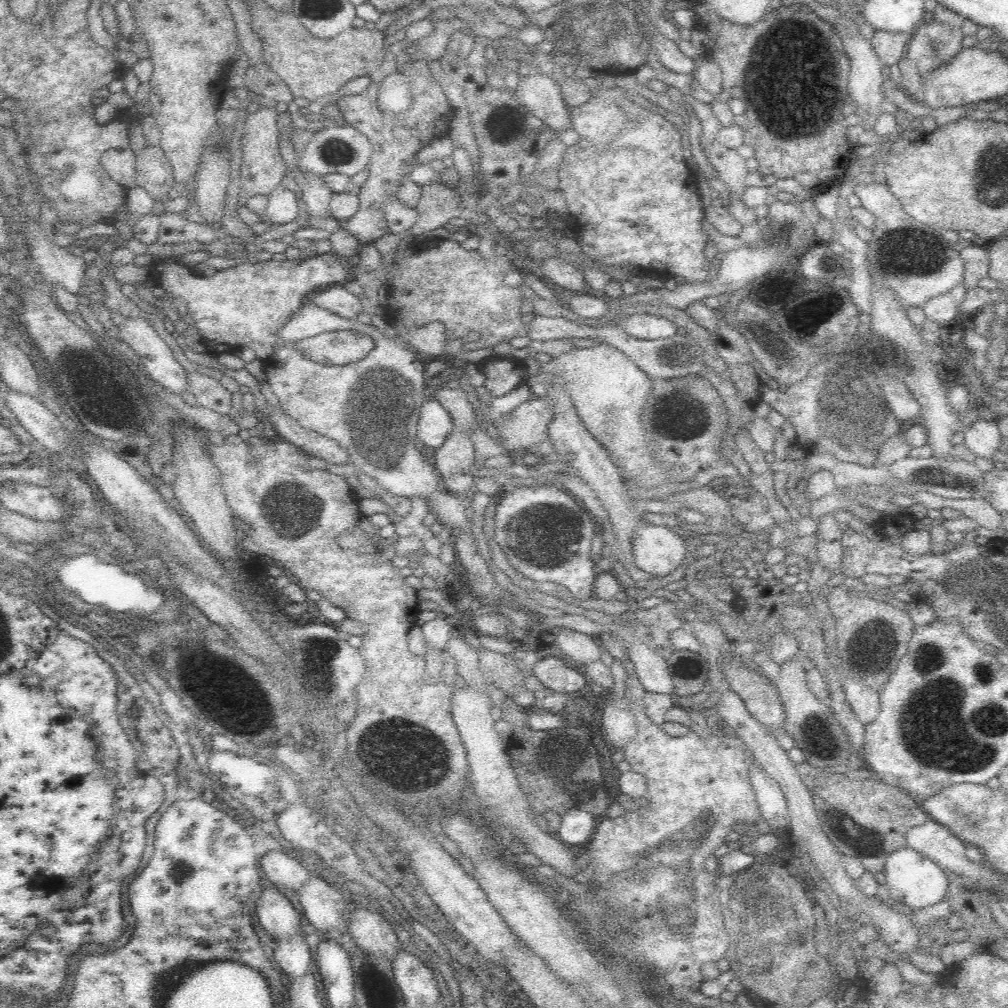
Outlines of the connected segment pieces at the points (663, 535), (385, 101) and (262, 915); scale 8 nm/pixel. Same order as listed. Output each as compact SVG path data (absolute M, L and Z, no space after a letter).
M669 522L659 526L654 525L654 523L644 523L638 528L633 540L634 566L644 570L649 575L663 579L674 572L677 566L682 563L684 554L687 552L684 541L685 536Z
M398 70L384 77L380 83L376 103L384 112L402 112L411 105L410 85Z
M276 887L267 888L256 900L256 912L262 928L273 939L298 934L300 915L290 900Z

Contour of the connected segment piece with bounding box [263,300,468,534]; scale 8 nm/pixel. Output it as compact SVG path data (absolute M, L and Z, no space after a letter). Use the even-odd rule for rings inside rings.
M308 300L278 333L277 347L268 361L263 362L263 368L271 390L278 397L279 407L288 416L298 420L300 426L336 440L348 451L351 456L350 463L358 466L363 474L375 479L377 484L382 484L383 492L402 501L409 501L413 496L423 496L429 500L431 512L437 516L438 522L452 528L455 534L464 530L468 517L464 512L463 496L457 497L445 490L442 487L441 474L434 466L427 464L428 461L416 450L417 422L424 402L424 380L427 377L426 362L415 350L403 347L390 337L384 336L372 324L364 324L358 319L342 318ZM335 330L356 330L367 334L375 340L375 347L366 358L344 366L318 364L300 353L298 340Z

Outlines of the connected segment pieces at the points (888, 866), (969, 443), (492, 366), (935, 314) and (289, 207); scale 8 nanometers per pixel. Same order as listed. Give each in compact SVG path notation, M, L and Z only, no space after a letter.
M904 847L891 852L884 865L885 883L890 892L890 903L908 911L934 905L945 898L948 879L944 869L916 850Z
M978 417L965 428L964 432L964 446L975 457L994 459L994 453L1000 450L999 446L1003 442L1002 435L998 429L997 417L992 420Z
M491 355L485 358L484 368L481 370L486 377L482 390L493 396L503 397L525 381L526 369L527 365L523 359L512 355L510 358L498 357L494 360Z
M963 283L956 284L949 292L924 302L922 307L927 321L935 322L939 326L948 326L953 320L961 319L960 304L967 293L968 289Z
M281 185L267 196L268 205L262 217L271 225L288 224L296 220L299 214L296 194Z

